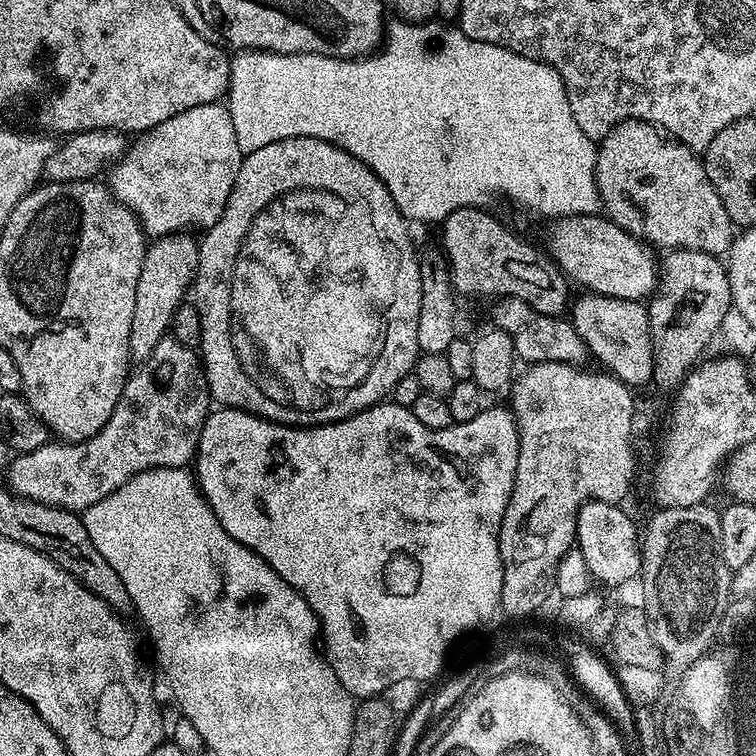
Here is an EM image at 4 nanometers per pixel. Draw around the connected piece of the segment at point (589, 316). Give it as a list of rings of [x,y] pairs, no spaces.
[[[585,291],[571,301],[570,321],[578,332],[578,337],[588,348],[589,353],[596,356],[597,365],[603,366],[611,375],[617,376],[622,383],[639,390],[643,384],[652,384],[652,371],[654,370],[654,354],[652,353],[652,335],[648,329],[648,309],[639,300],[623,300],[613,296],[600,296],[597,292]]]

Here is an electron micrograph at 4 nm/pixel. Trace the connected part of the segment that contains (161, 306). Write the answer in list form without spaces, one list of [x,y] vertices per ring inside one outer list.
[[[187,231],[174,232],[171,236],[153,239],[147,245],[142,274],[138,274],[138,290],[134,294],[134,318],[130,318],[130,356],[133,361],[142,362],[150,358],[154,346],[169,335],[175,314],[185,303],[184,291],[193,287],[200,245],[197,237],[188,235],[192,234]]]

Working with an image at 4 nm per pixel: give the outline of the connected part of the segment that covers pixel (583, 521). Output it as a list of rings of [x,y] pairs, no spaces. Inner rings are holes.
[[[588,500],[576,515],[576,544],[586,560],[593,581],[604,584],[624,584],[640,575],[642,536],[636,524],[623,512],[620,504]]]

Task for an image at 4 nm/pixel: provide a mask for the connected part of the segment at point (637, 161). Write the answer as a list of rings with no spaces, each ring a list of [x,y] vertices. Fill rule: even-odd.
[[[623,120],[599,141],[596,149],[596,185],[600,191],[599,203],[604,204],[603,215],[622,230],[657,249],[685,248],[723,257],[732,248],[734,225],[730,214],[726,214],[726,206],[722,206],[722,198],[718,198],[718,190],[714,190],[710,178],[706,178],[703,159],[653,124],[644,120]]]

